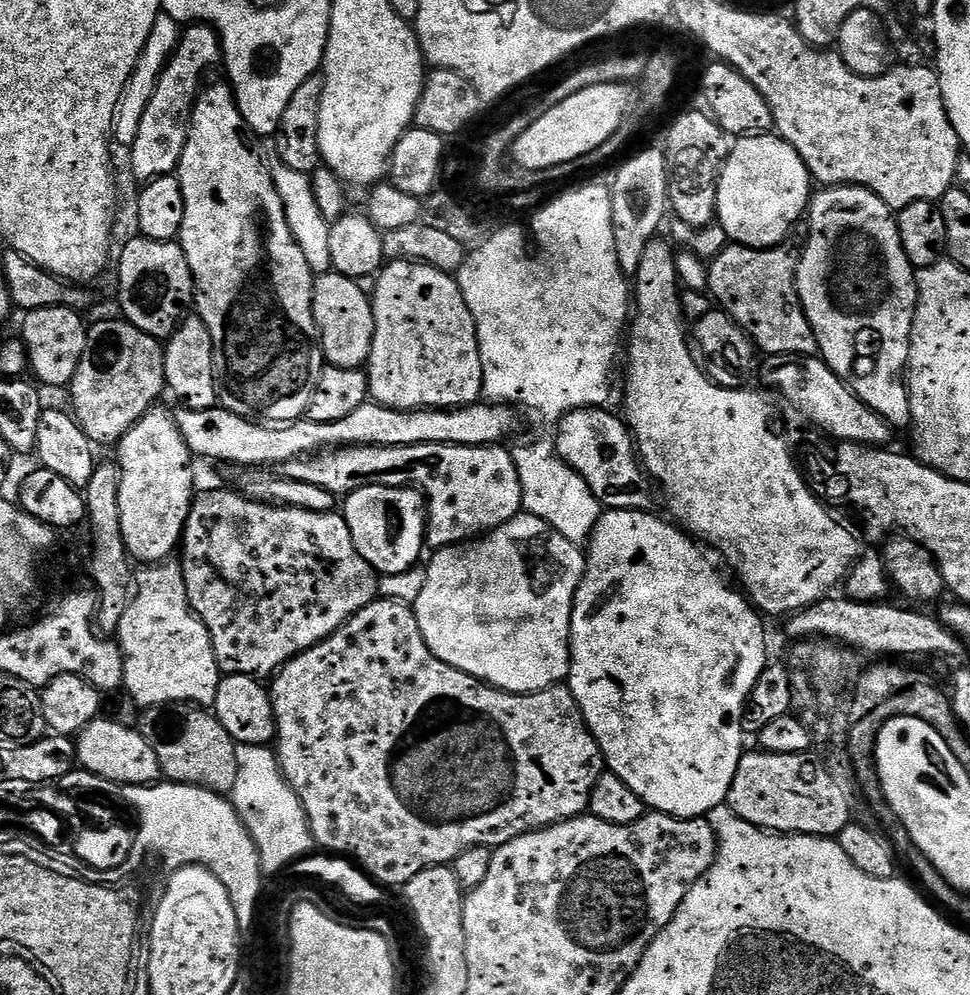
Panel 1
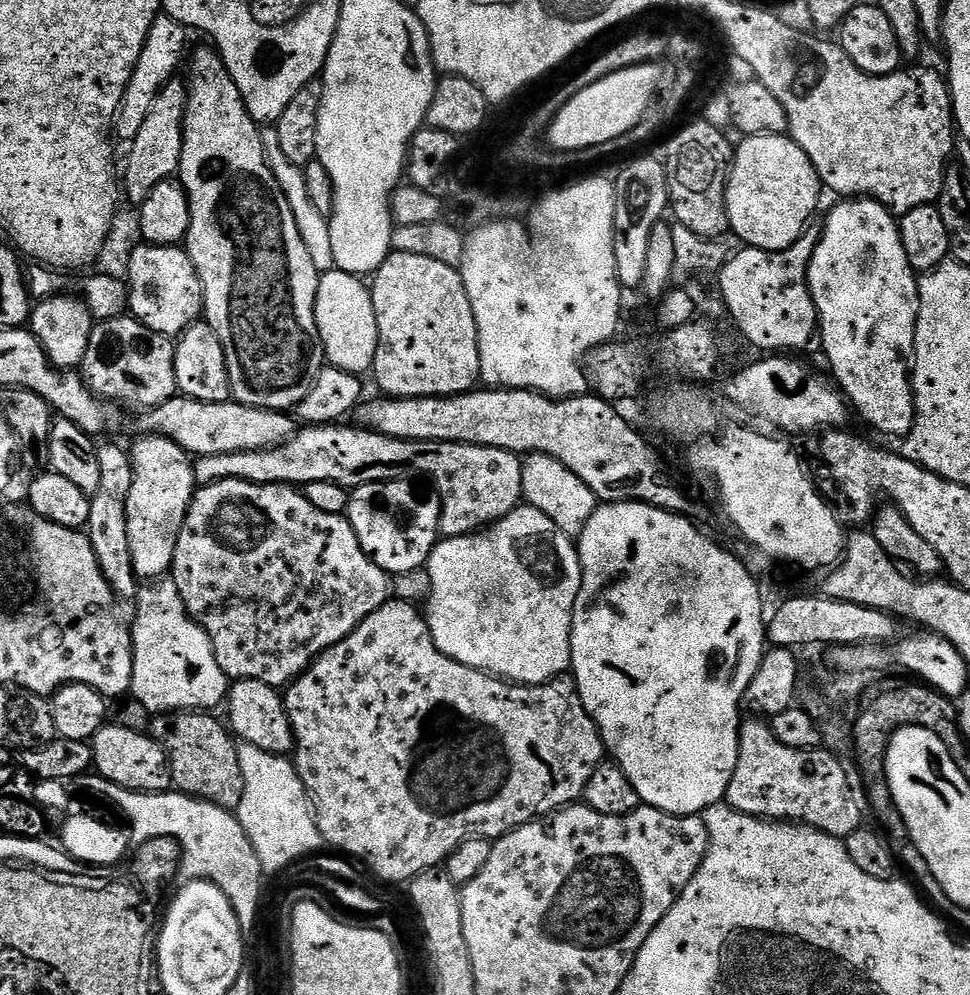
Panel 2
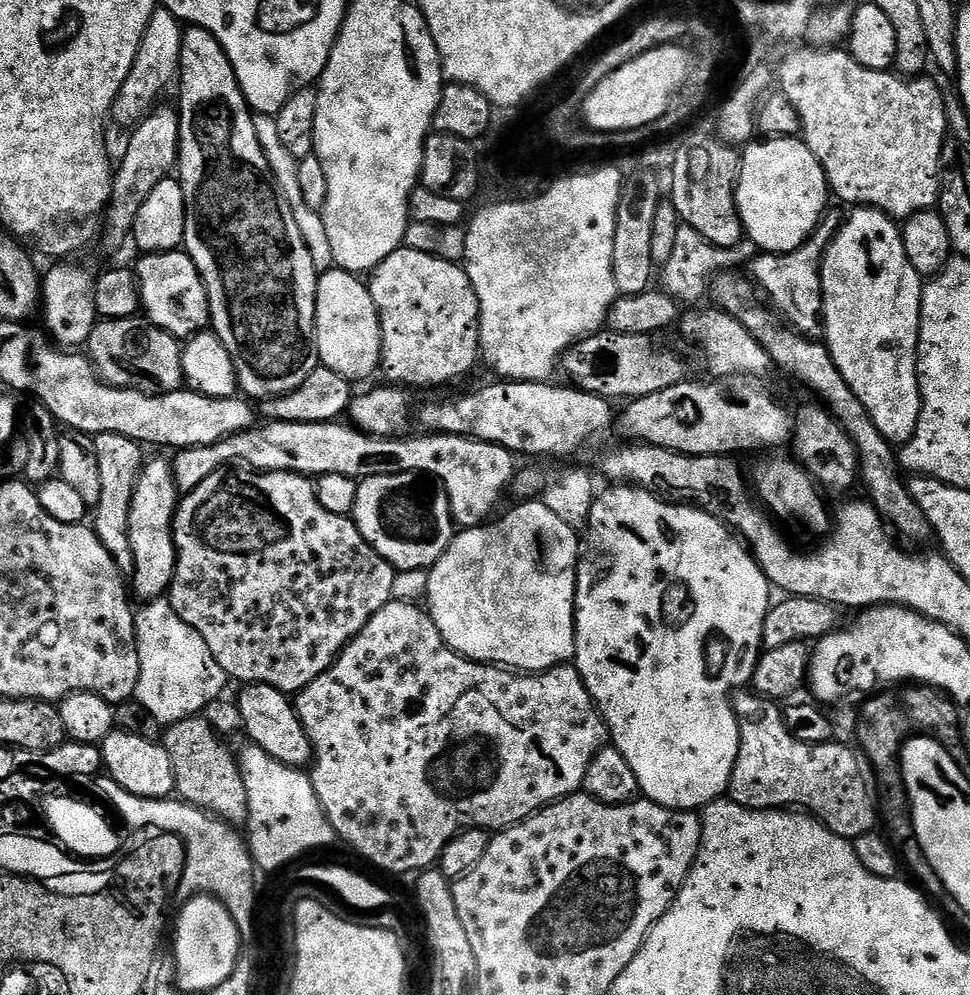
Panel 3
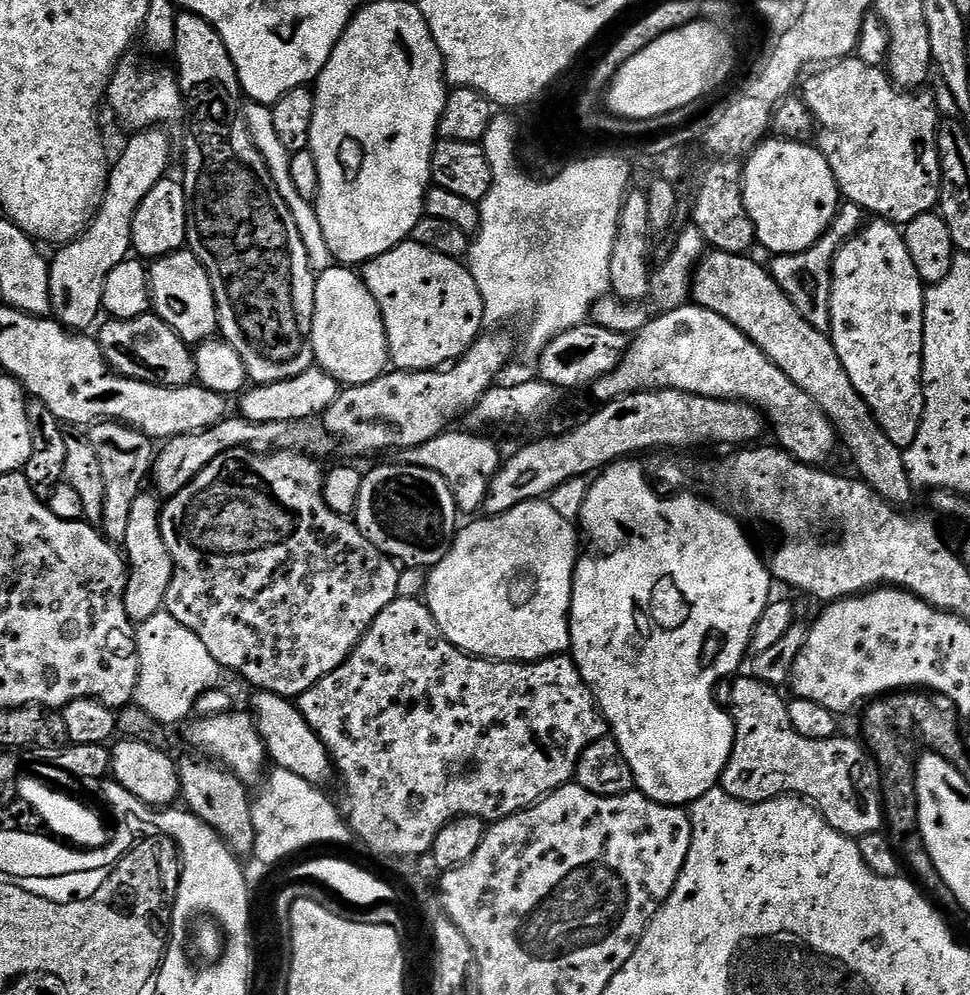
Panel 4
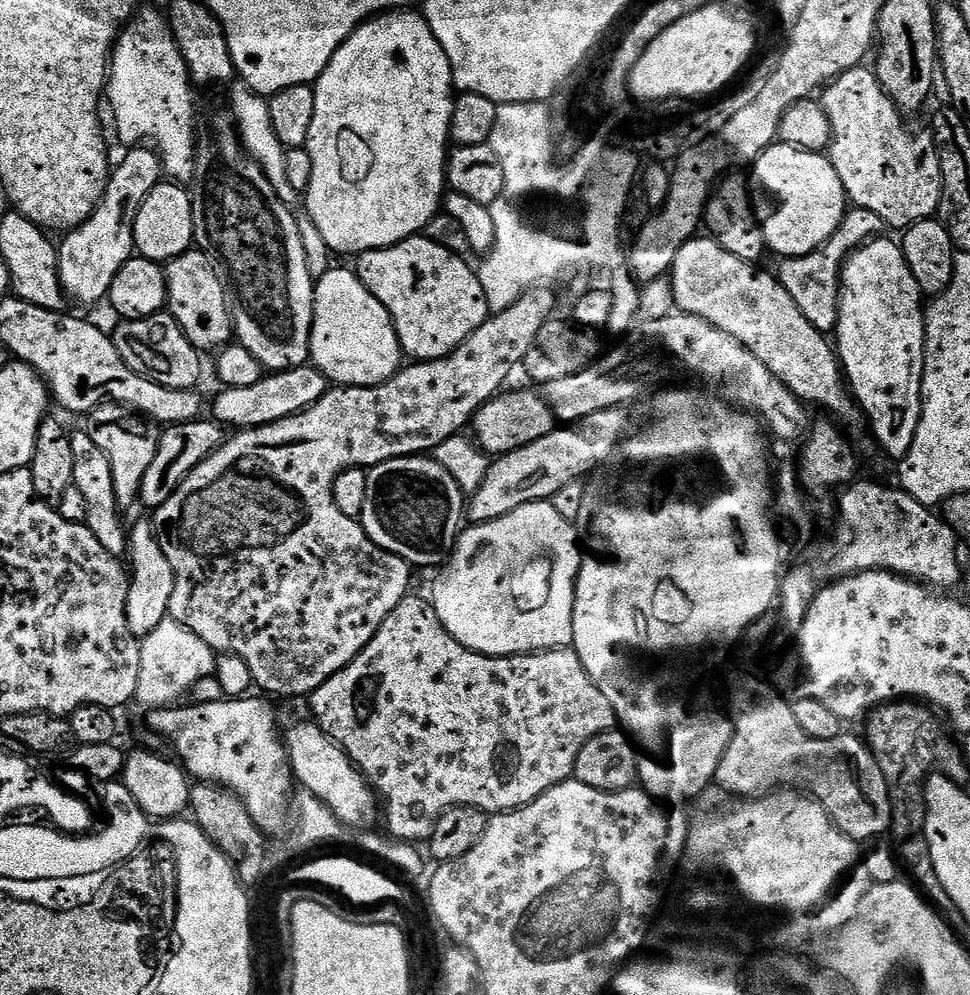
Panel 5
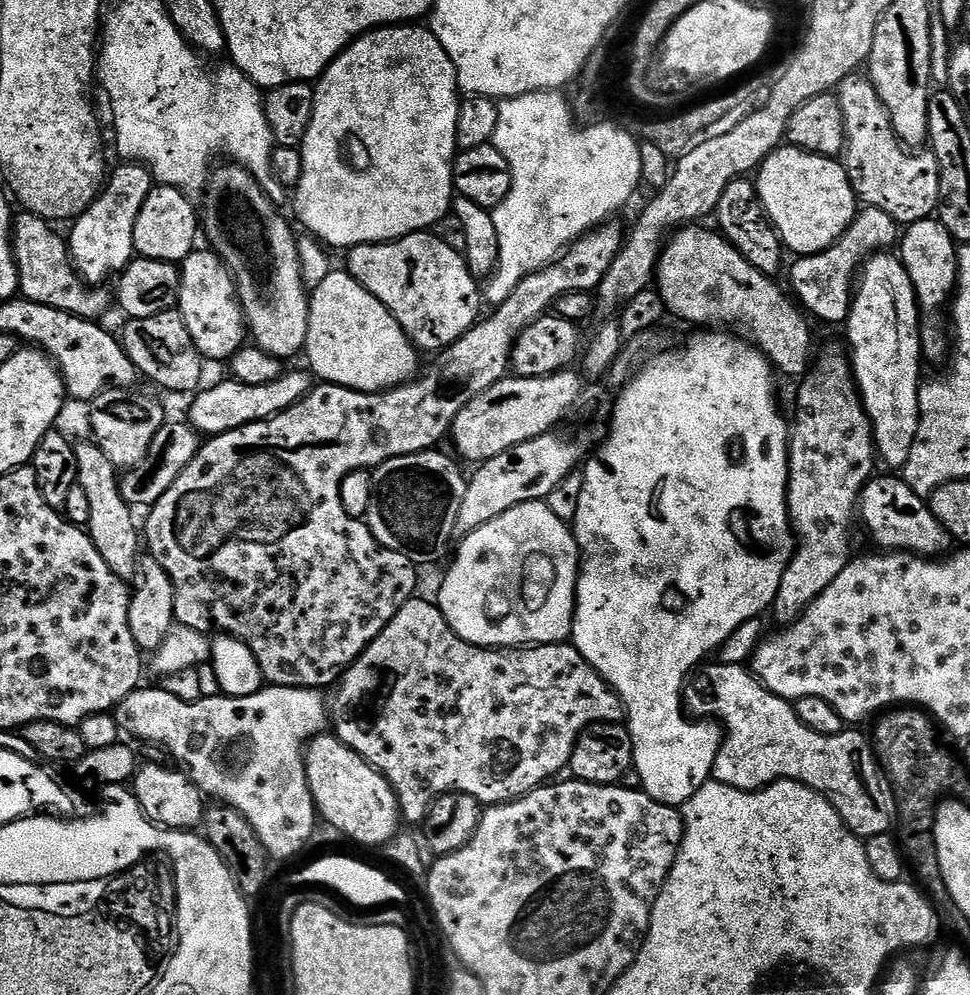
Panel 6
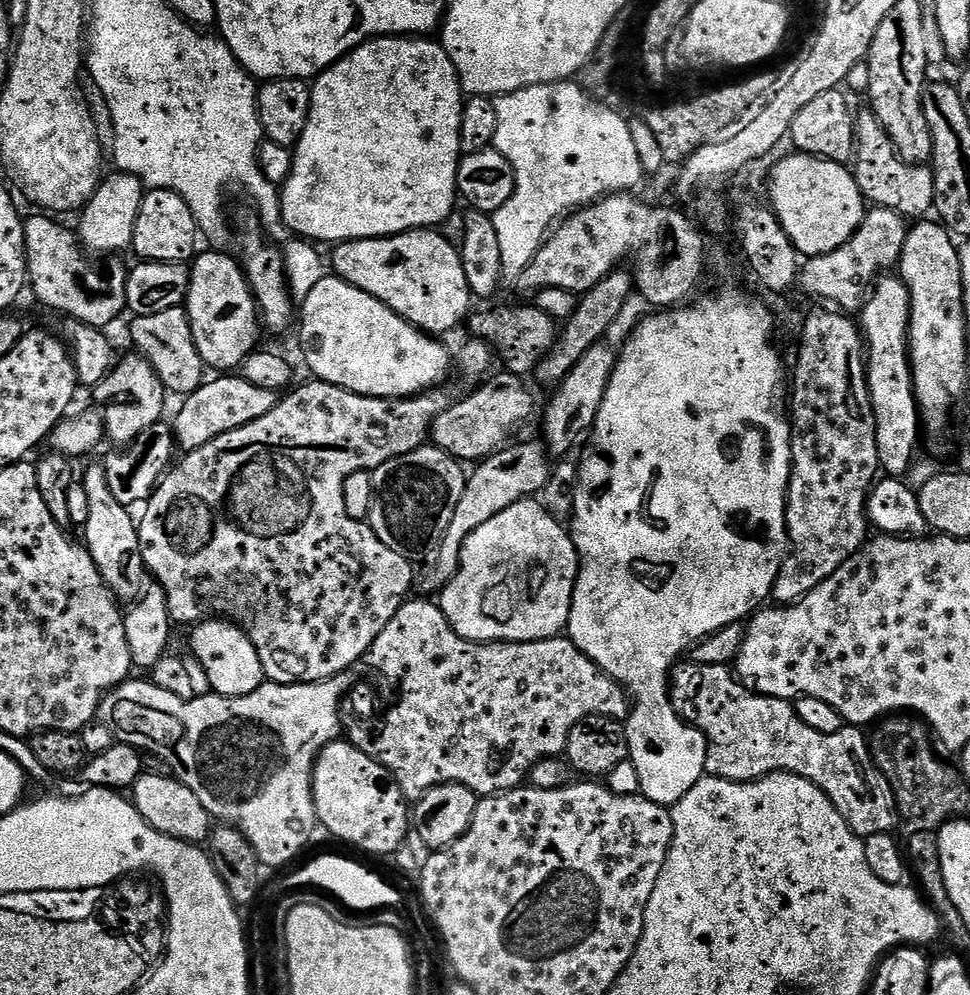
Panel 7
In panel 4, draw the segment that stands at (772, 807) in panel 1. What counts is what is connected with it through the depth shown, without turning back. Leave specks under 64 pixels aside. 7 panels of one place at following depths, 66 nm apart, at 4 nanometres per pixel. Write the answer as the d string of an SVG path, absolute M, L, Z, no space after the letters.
M747 674L733 679L731 684L730 715L736 723L736 737L730 758L720 775L720 784L726 794L747 804L773 800L781 794L799 796L811 802L824 821L843 836L859 838L879 832L885 827L884 798L880 795L880 769L876 767L863 743L843 740L843 735L840 734L828 740L802 738L802 734L798 734L790 726L785 701L776 697L777 689L773 685L753 680Z

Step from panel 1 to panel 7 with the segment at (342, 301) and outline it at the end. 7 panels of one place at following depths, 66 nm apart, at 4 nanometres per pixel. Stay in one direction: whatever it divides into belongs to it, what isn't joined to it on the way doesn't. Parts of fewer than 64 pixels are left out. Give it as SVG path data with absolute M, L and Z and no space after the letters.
M335 274L325 275L310 298L306 298L298 308L298 328L300 324L300 344L304 347L304 360L308 363L311 375L339 388L350 390L363 396L418 396L422 392L435 389L448 376L448 367L453 367L454 360L448 357L446 349L440 345L437 337L420 331L408 320L402 319L388 305L378 302L370 294L348 284Z

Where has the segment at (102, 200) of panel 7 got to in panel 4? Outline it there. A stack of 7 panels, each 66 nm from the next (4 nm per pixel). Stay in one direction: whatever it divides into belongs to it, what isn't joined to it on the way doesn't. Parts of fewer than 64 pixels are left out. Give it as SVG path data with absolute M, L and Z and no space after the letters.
M157 126L154 128L145 128L137 131L135 134L129 135L132 137L129 138L128 145L121 150L120 157L118 157L117 160L115 157L114 163L111 165L108 173L108 192L104 196L102 206L98 210L98 214L95 220L93 220L92 225L89 226L78 239L71 240L69 244L63 245L63 247L57 251L60 253L58 253L56 257L51 257L50 267L48 269L48 273L50 274L50 298L52 299L51 315L69 330L88 330L88 327L90 327L92 323L95 325L97 321L101 319L99 316L102 316L102 309L104 306L102 302L102 290L104 289L106 278L110 274L110 270L114 270L114 266L118 266L122 261L129 259L130 253L132 252L132 223L134 222L134 214L138 210L138 206L142 206L142 198L146 198L146 194L150 194L150 190L154 190L154 186L158 186L158 182L169 175L168 163L172 160L172 140L164 132L167 131L165 131L163 127Z

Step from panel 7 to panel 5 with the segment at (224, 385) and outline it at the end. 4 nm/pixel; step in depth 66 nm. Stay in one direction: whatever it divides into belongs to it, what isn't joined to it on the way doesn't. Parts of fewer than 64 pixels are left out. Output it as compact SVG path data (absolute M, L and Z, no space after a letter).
M306 363L300 368L265 375L258 382L254 382L254 386L220 390L216 401L212 404L211 415L221 425L229 429L232 427L232 430L261 428L282 418L290 418L294 414L305 412L310 406L314 406L314 402L318 402L318 398L322 398L322 394L328 392L329 387L328 377L320 373L311 363Z

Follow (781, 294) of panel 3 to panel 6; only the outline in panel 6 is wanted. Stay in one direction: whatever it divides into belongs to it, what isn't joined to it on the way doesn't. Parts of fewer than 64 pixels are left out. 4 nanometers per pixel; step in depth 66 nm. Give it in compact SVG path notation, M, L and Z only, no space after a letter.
M861 207L850 226L825 252L802 256L795 261L797 264L792 268L793 289L791 288L795 299L802 305L805 313L813 312L818 319L825 320L828 324L843 325L848 319L848 311L852 309L854 281L864 267L865 260L878 252L891 249L897 240L897 222L890 218L890 214L886 214L886 210Z

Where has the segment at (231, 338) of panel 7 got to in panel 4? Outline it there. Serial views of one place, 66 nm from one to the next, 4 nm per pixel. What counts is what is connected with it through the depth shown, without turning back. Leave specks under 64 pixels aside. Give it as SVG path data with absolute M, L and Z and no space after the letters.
M190 250L171 252L151 261L148 268L148 287L152 290L151 307L155 315L166 322L190 346L199 346L213 339L218 332L216 299L208 272L200 259Z

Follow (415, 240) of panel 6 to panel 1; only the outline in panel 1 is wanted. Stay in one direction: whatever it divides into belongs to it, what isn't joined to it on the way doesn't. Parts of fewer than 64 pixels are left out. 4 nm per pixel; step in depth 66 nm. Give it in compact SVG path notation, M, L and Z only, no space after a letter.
M393 260L385 263L375 277L376 289L371 289L372 317L376 325L372 335L372 349L368 355L366 371L368 374L368 394L375 403L387 408L397 408L403 412L412 412L415 408L465 408L467 404L477 403L481 399L484 383L482 382L482 358L478 350L476 323L462 298L462 290L455 275L438 270L429 264L418 264L414 260Z

